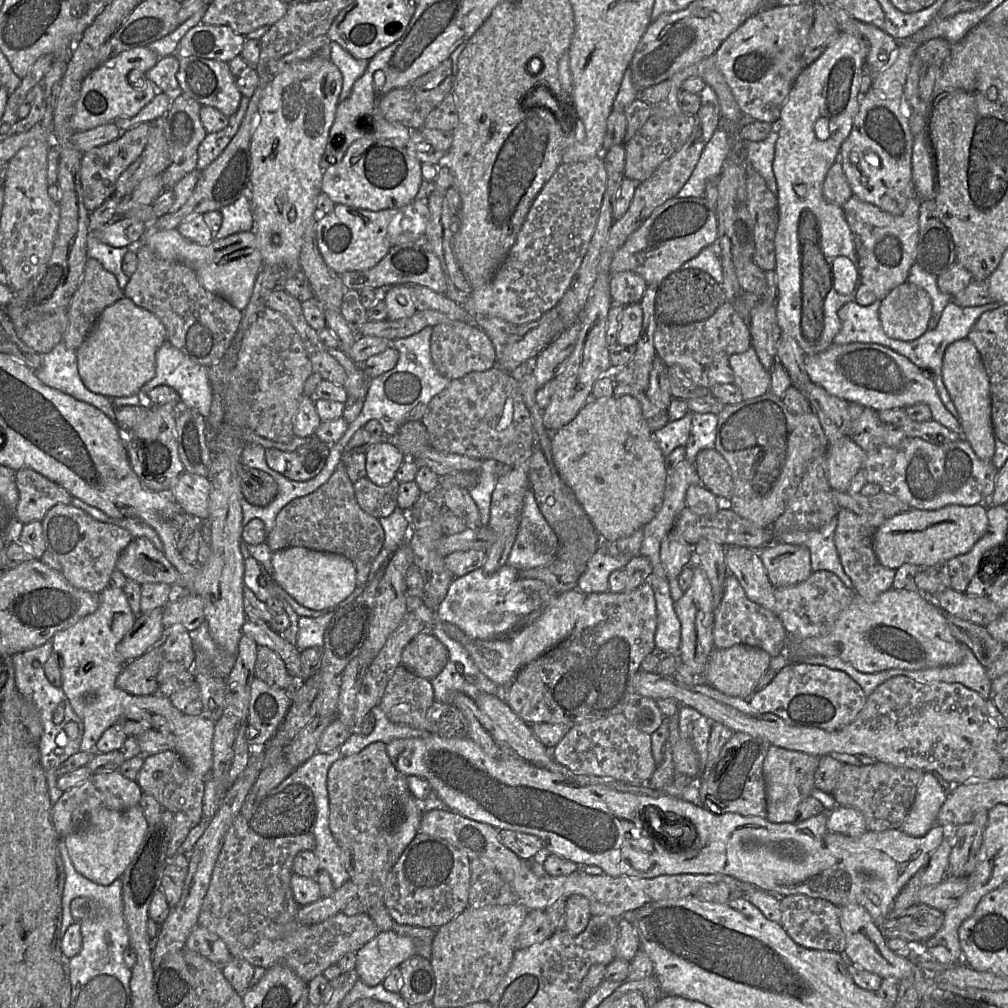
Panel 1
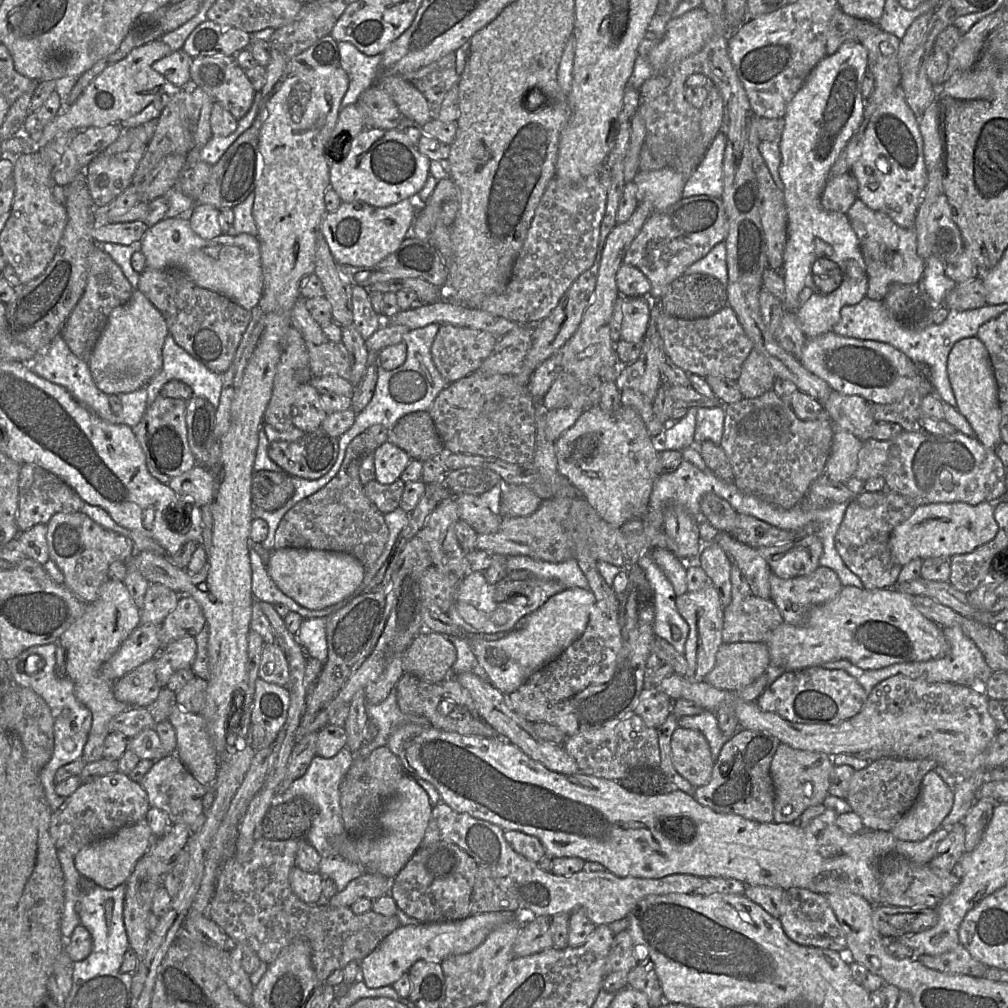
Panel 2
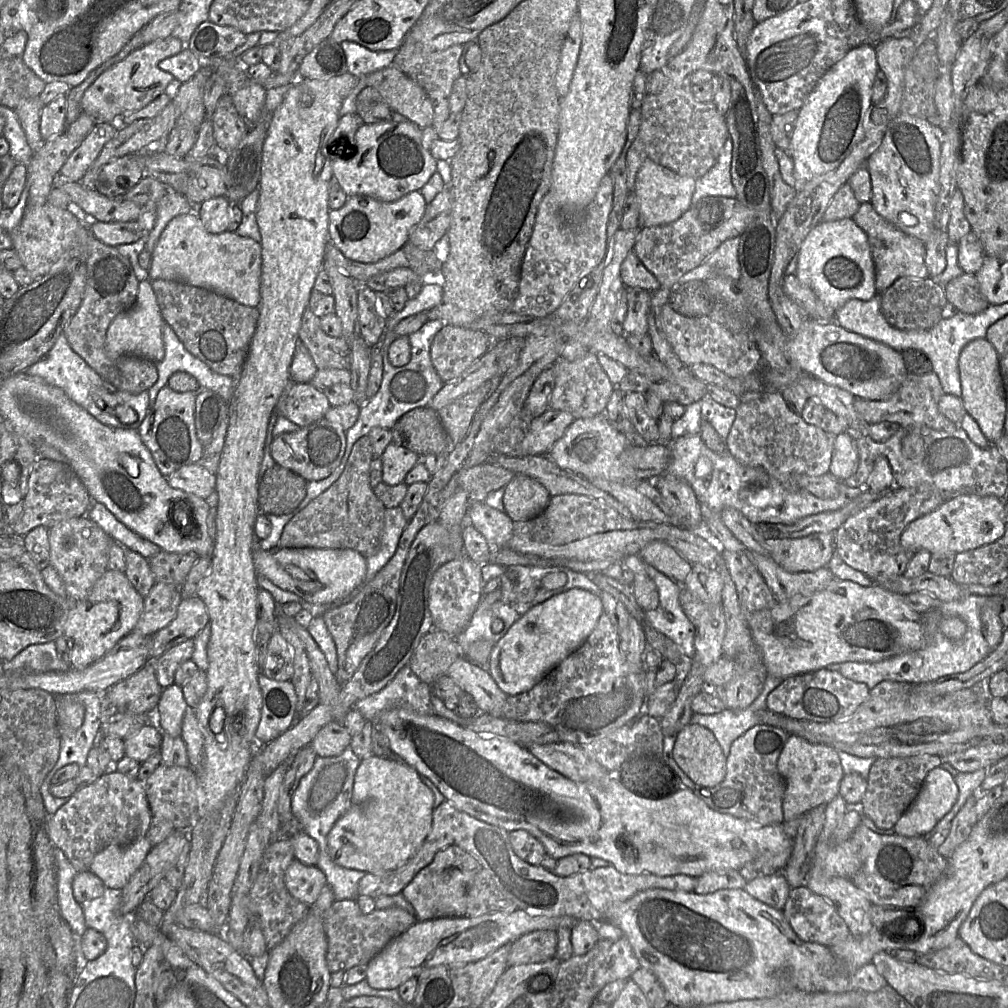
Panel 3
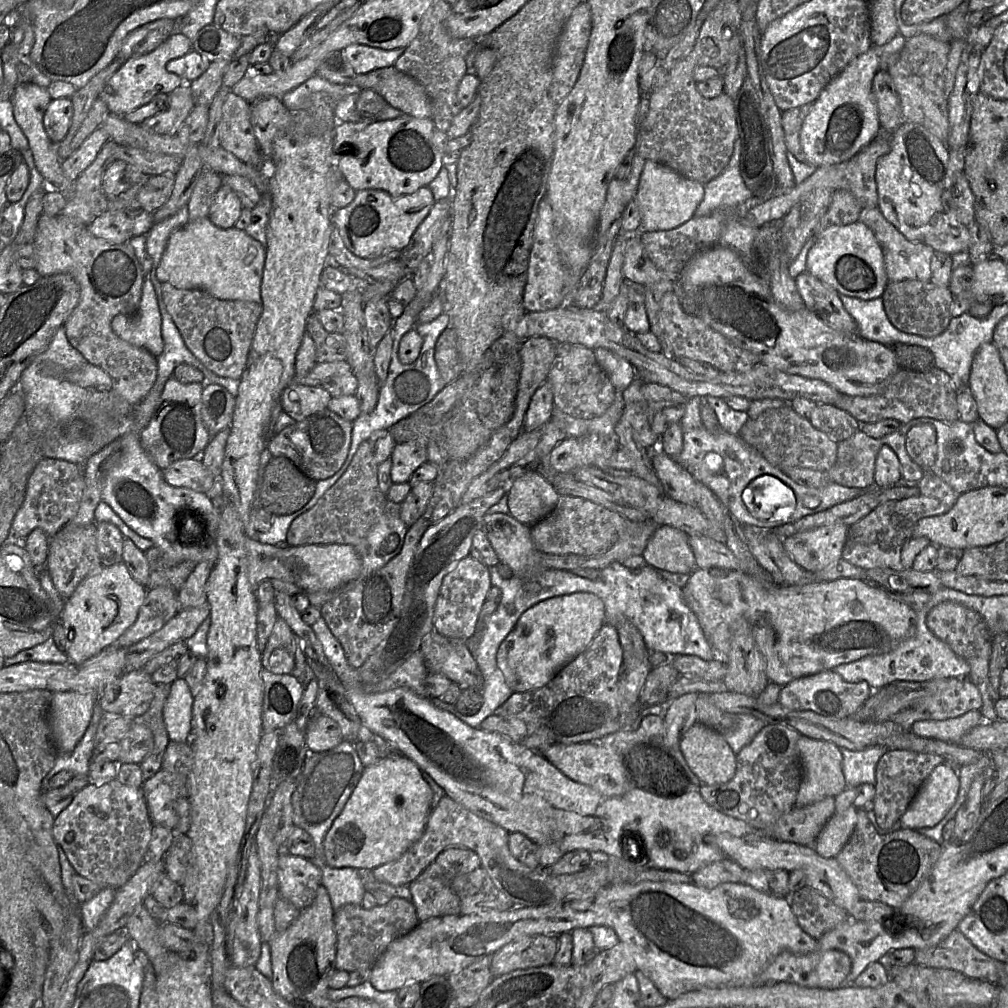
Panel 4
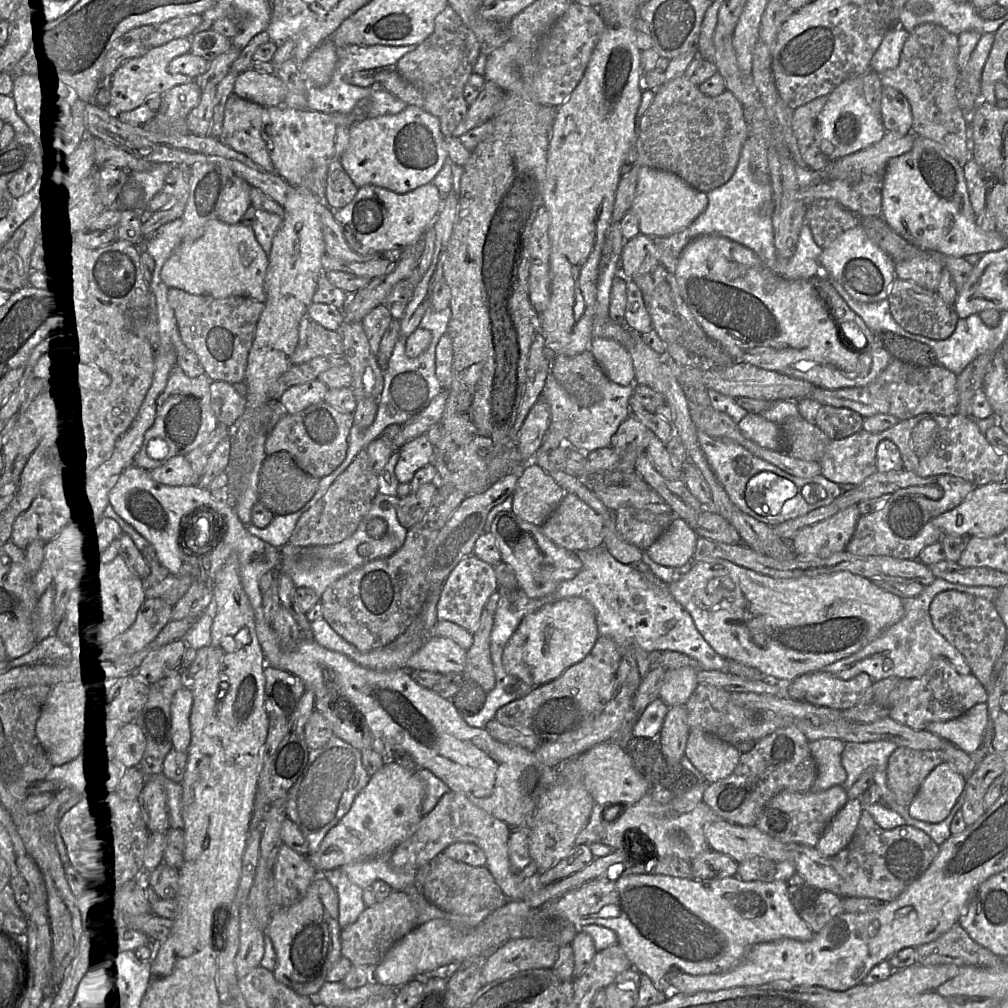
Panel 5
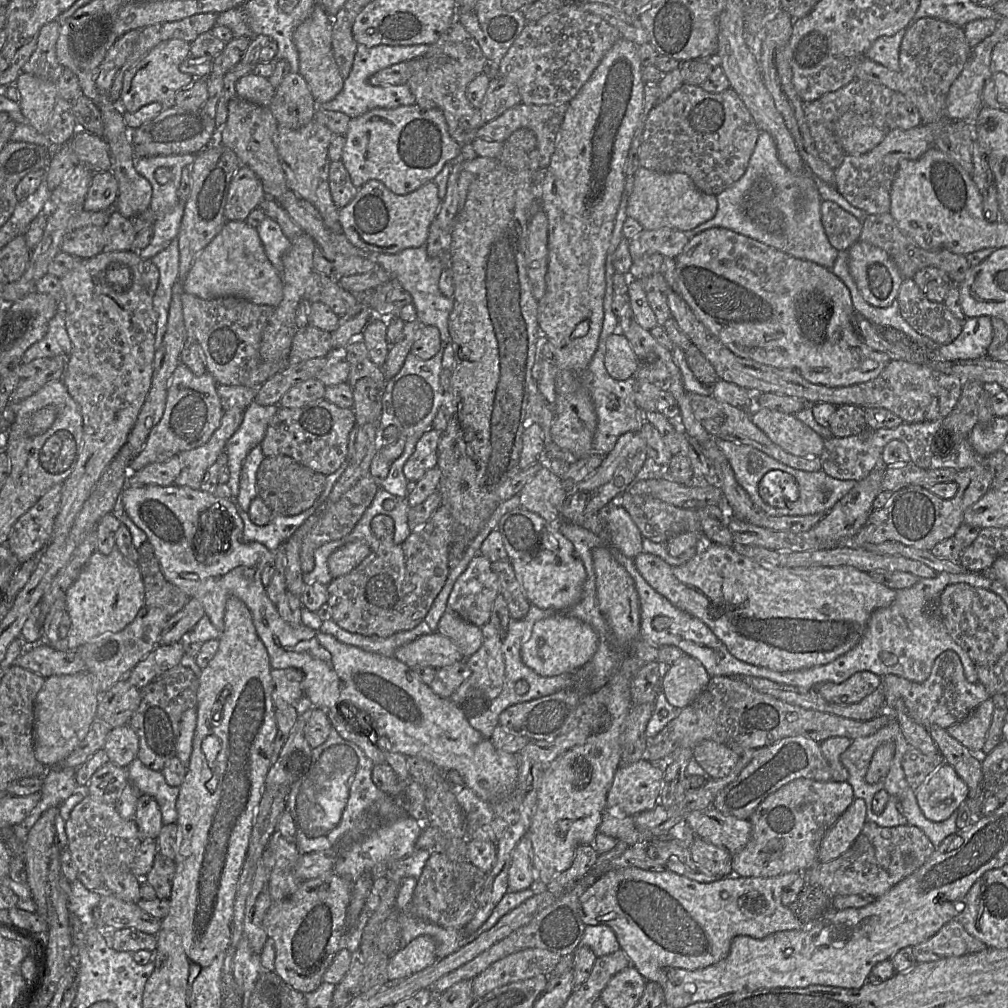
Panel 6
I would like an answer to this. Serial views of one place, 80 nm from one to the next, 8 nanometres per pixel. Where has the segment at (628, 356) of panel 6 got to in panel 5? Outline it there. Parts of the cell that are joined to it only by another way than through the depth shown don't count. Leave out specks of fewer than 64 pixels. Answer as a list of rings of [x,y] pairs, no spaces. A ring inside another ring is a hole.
[[[595,338],[590,350],[606,377],[621,386],[635,384],[635,370],[629,351],[612,339]]]

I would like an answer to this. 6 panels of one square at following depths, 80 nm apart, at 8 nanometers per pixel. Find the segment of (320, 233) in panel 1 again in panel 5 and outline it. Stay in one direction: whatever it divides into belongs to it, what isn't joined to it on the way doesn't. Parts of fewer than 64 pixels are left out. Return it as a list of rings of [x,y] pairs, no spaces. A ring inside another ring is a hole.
[[[432,183],[405,194],[397,194],[376,185],[358,189],[354,199],[345,207],[334,211],[334,218],[352,250],[360,255],[384,252],[401,252],[423,239],[441,209],[443,199]]]

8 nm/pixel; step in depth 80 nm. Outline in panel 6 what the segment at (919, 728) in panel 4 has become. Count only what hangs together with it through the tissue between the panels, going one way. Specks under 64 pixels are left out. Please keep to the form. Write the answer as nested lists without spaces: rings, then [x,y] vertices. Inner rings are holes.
[[[989,698],[981,703],[965,720],[946,730],[970,752],[981,757],[993,712],[994,704]]]

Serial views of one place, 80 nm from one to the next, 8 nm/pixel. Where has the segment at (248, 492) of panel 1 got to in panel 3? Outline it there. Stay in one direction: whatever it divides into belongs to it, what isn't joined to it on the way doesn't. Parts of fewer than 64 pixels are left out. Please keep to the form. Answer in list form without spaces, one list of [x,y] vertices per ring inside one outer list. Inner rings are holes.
[[[276,464],[268,469],[258,485],[258,505],[265,515],[285,515],[305,499],[307,480]]]

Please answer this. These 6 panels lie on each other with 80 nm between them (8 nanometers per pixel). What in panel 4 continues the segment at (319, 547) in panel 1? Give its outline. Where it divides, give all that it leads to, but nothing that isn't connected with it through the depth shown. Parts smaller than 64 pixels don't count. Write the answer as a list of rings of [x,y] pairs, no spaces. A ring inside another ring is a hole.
[[[363,441],[342,477],[319,499],[317,504],[296,518],[289,527],[286,546],[352,545],[366,538],[384,512],[387,497],[379,488],[378,465],[375,463],[370,441]]]

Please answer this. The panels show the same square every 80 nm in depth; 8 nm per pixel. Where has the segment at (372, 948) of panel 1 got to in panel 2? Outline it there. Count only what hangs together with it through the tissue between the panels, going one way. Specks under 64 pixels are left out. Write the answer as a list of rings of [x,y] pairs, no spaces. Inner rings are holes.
[[[519,908],[517,912],[488,912],[469,915],[457,921],[400,926],[387,935],[369,955],[360,961],[360,980],[364,981],[369,988],[391,986],[402,975],[406,974],[417,960],[440,963],[449,956],[469,953],[476,949],[499,926],[513,920],[523,925],[533,917],[536,916],[530,911]]]

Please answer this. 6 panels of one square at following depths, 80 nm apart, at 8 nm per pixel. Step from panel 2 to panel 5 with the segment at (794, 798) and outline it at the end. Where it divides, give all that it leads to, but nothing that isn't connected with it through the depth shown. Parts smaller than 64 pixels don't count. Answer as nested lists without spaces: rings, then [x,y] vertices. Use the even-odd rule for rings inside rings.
[[[820,739],[809,742],[809,748],[817,767],[817,776],[810,791],[821,792],[843,785],[847,778],[841,763],[845,742],[839,739]]]

